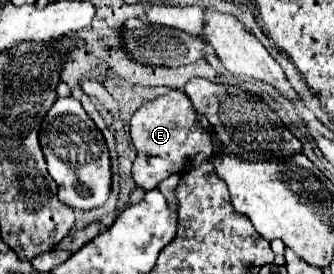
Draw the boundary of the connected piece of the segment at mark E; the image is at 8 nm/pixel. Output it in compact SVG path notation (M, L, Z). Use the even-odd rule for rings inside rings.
M169 90L153 102L143 104L131 116L131 140L137 148L137 158L133 162L133 180L146 191L159 186L171 174L207 162L213 154L213 134L199 124L199 116L193 110L189 96L181 90Z

